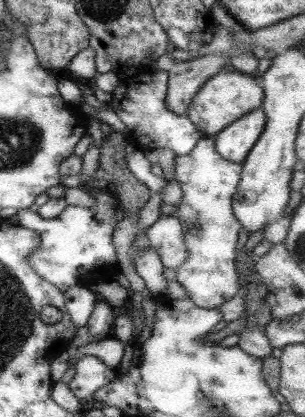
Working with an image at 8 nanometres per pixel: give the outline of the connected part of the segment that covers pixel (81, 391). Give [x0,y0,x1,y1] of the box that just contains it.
[67,355,117,399]

